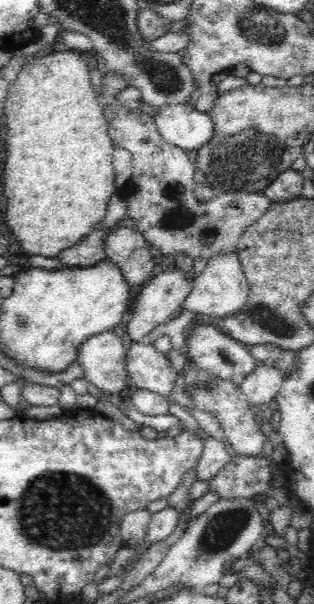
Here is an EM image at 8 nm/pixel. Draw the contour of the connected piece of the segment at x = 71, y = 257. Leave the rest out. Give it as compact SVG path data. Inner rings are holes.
M110 228L94 230L78 239L72 247L62 249L56 258L68 268L88 268L98 261L107 259L104 253L104 239Z

